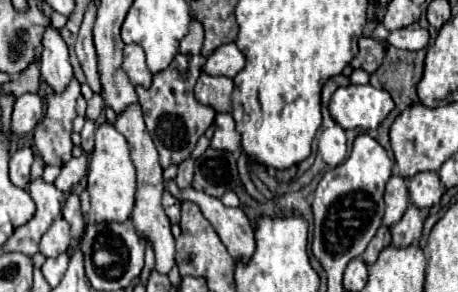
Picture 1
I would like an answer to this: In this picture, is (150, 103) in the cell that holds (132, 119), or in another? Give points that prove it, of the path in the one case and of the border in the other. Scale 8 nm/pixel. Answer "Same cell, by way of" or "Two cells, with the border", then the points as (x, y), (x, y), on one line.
Two cells, with the border (138, 103), (143, 113), (145, 126), (157, 147), (159, 160), (164, 169)

